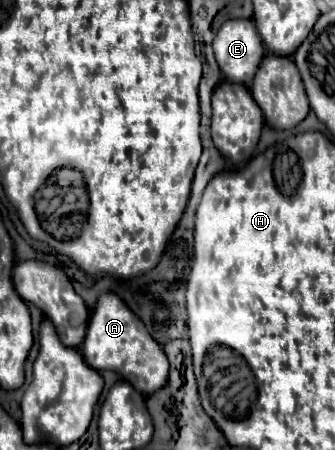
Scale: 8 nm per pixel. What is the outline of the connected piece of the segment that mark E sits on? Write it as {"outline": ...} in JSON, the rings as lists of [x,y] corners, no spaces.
{"outline":[[[250,19],[226,21],[214,37],[214,55],[226,81],[252,87],[252,75],[264,57],[264,45]]]}

